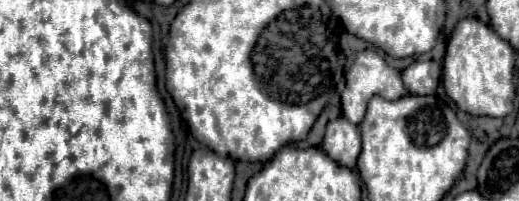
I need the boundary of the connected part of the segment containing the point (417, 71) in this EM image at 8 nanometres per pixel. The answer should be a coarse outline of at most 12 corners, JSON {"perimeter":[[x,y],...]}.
{"perimeter":[[413,62],[403,70],[411,94],[435,94],[441,62]]}

